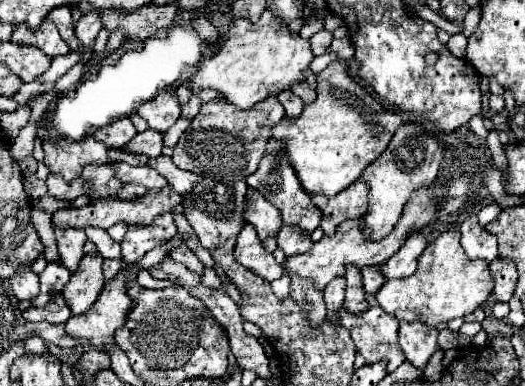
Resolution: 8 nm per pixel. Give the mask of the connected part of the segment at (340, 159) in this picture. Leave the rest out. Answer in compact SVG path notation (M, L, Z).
M343 61L329 63L317 75L315 89L317 89L317 99L311 105L305 105L305 109L299 117L283 117L277 125L273 125L271 139L279 141L283 145L283 149L279 151L279 157L287 159L293 165L293 169L301 181L301 187L305 189L307 195L333 197L339 191L343 191L345 187L349 187L351 183L355 183L359 179L359 175L363 173L363 169L369 163L373 163L387 149L393 133L401 127L403 117L385 111L359 83L355 83L349 77L347 65Z

